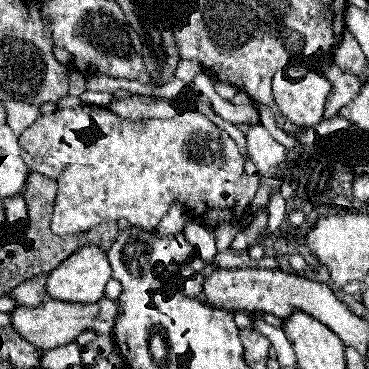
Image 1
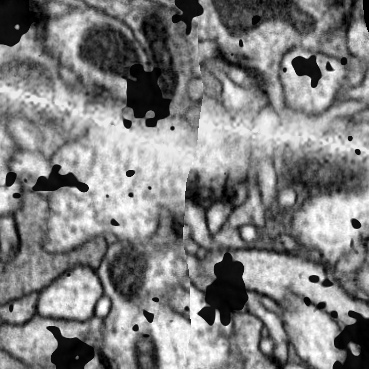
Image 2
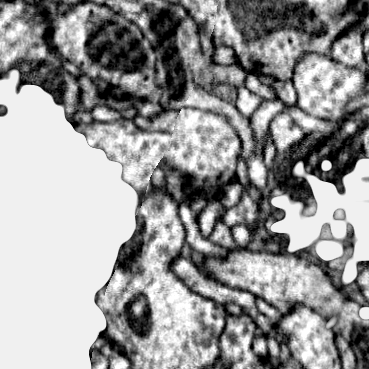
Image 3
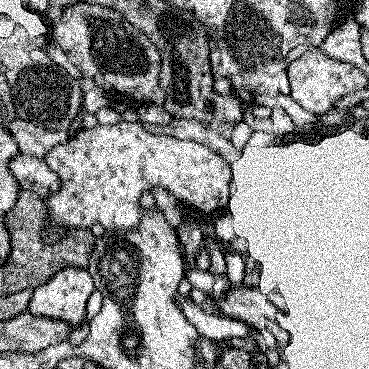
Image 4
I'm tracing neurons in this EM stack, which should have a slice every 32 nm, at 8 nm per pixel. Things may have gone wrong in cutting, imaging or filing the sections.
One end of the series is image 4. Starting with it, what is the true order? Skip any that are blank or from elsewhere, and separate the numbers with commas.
4, 3, 2, 1

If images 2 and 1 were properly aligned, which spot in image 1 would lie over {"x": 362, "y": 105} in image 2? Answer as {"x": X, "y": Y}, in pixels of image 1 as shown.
{"x": 352, "y": 122}

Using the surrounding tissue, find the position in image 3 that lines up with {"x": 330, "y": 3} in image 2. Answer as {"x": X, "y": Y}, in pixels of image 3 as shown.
{"x": 345, "y": 11}

